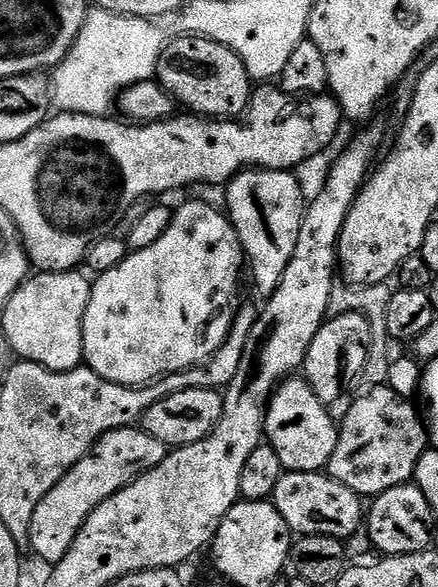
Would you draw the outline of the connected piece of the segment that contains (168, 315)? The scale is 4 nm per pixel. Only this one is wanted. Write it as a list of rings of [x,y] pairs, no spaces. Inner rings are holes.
[[[187,199],[183,205],[178,206],[172,212],[171,222],[165,235],[161,235],[161,239],[157,239],[157,243],[153,243],[153,247],[128,252],[125,260],[117,267],[113,267],[113,271],[105,271],[94,278],[89,307],[85,311],[83,320],[83,360],[86,368],[92,369],[94,373],[101,375],[105,380],[118,385],[149,385],[152,381],[158,381],[159,378],[167,376],[168,373],[181,373],[185,369],[193,369],[197,365],[202,365],[204,361],[215,354],[217,347],[223,345],[223,340],[227,338],[231,324],[235,321],[235,314],[241,305],[239,276],[242,273],[244,276],[245,254],[237,231],[231,226],[230,217],[222,208],[214,209],[213,206],[206,205],[203,201]]]

